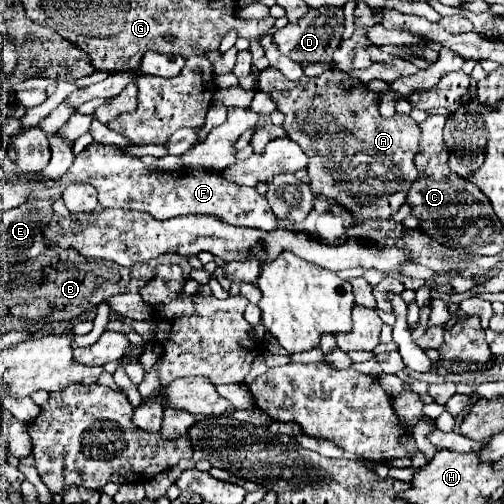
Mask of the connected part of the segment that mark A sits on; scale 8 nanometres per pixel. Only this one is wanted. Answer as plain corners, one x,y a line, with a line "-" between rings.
267,68
267,70
263,70
263,72
259,74
259,88
263,88
265,92
269,92
271,98
273,98
273,102
277,104
277,110
281,110
281,112
285,114
283,130
287,132
287,136
289,136
293,142
297,142
297,144
303,148
303,152
307,152
307,156
309,156
309,164
307,164
309,186
311,186
311,190
313,190
315,196
319,196
319,198
329,198
329,200
341,204
357,222
363,222
363,220
367,220
367,218
373,218
373,220
377,220
377,218
389,218
389,216
405,202
405,190
409,190
413,178
417,178
415,154
417,154
417,150
419,150
419,126
417,126
417,122
415,122
411,116
393,114
391,118
383,118
383,116
379,114
379,110
377,110
377,104
375,104
375,96
377,96
377,94
367,92
361,82
353,80
351,76
347,76
347,74
339,72
339,70
323,72
321,76
315,76
315,78
301,76
299,80
291,82
291,80
287,80
279,70

